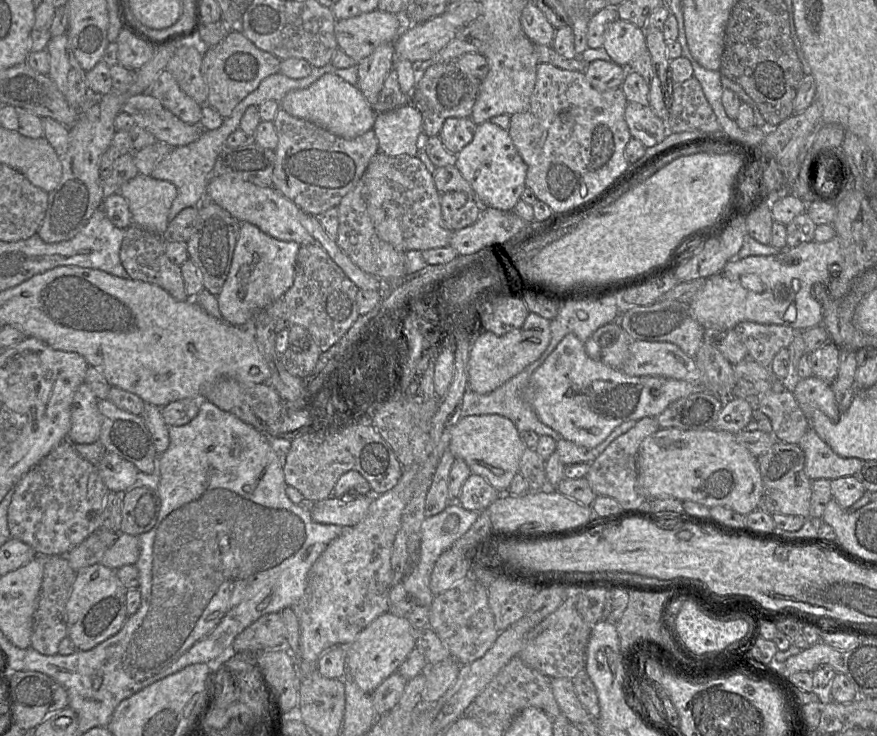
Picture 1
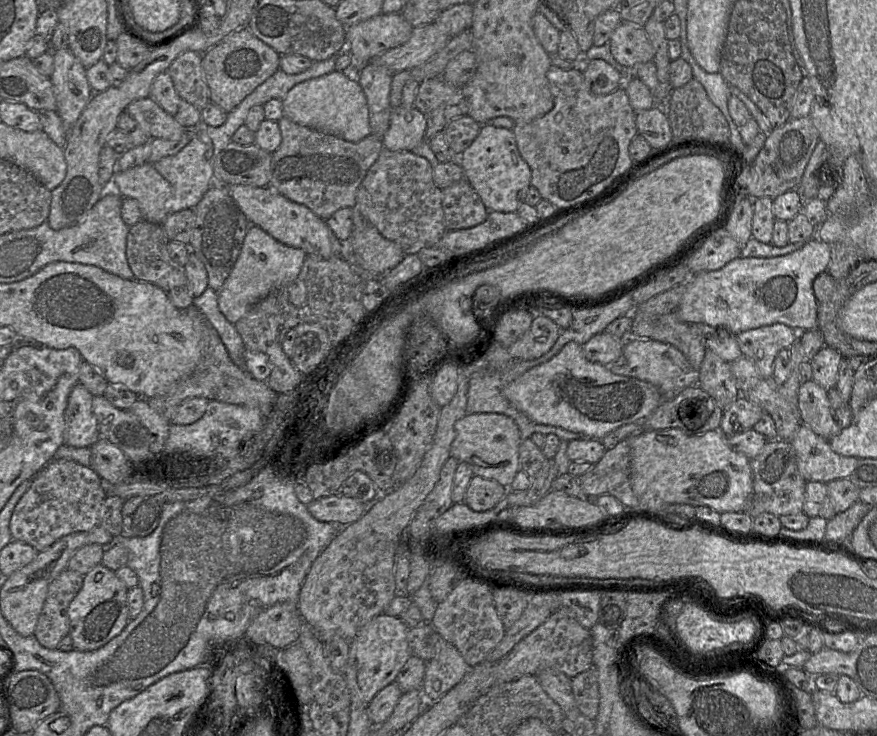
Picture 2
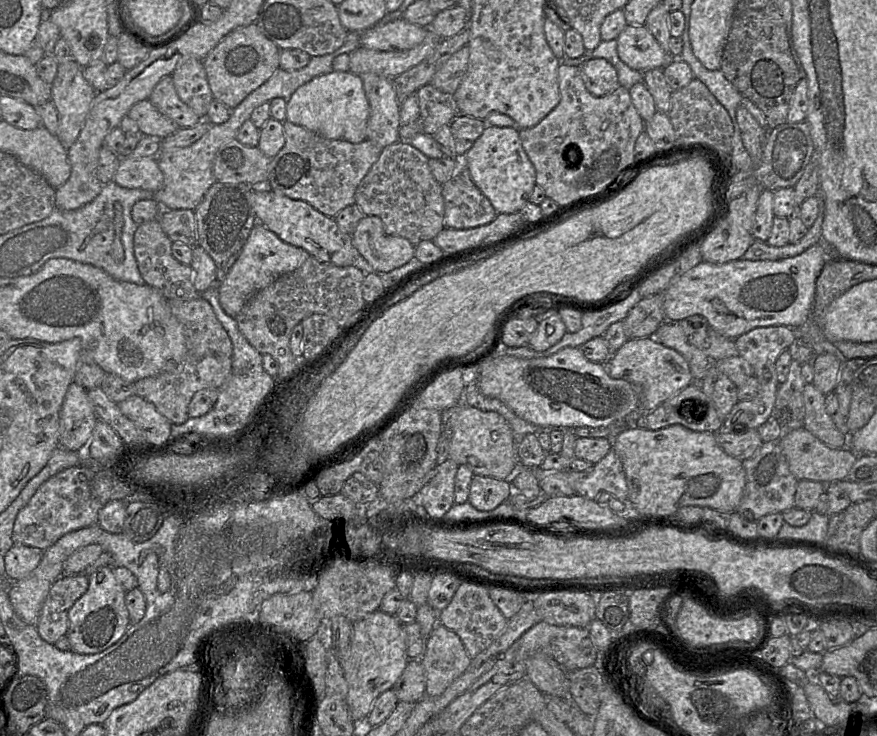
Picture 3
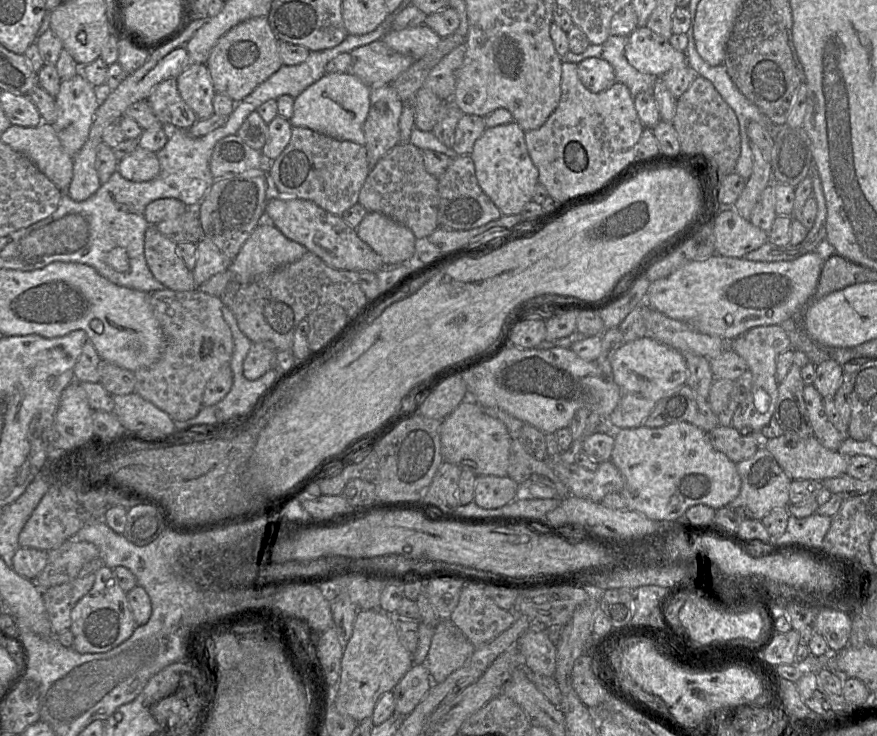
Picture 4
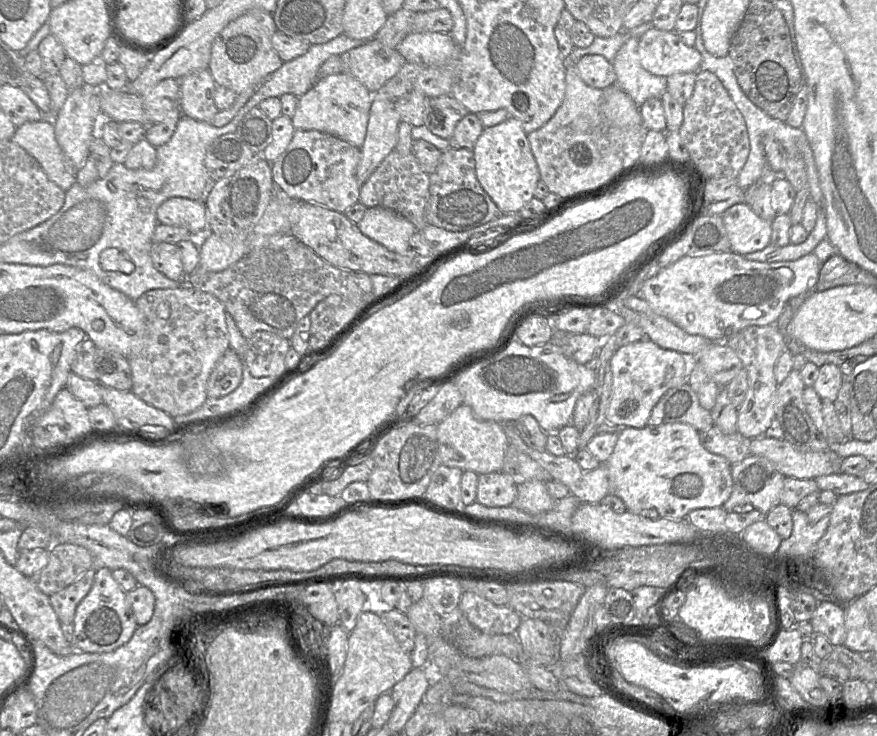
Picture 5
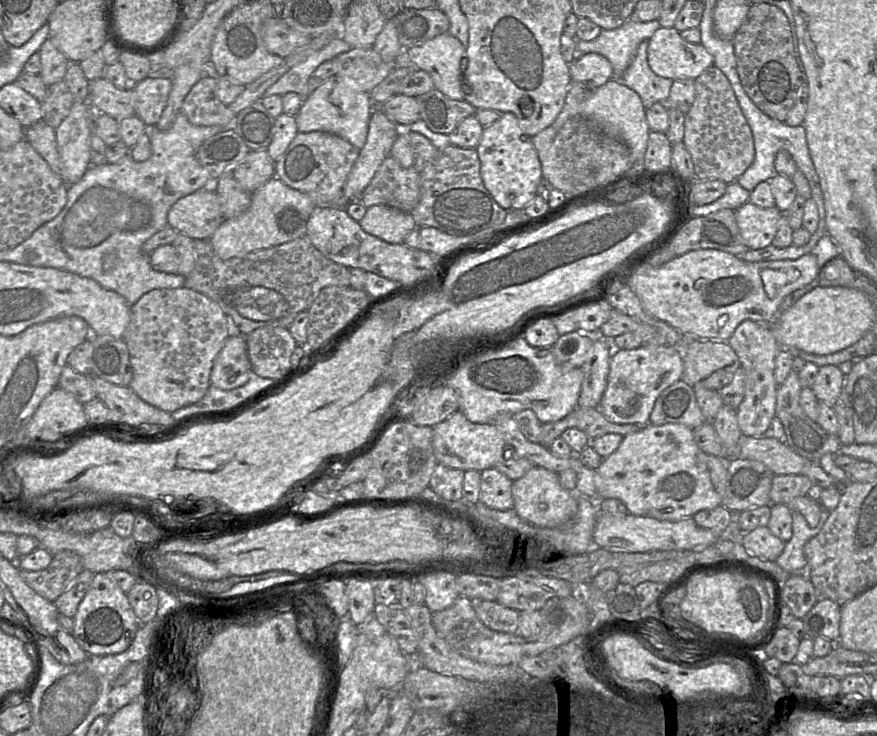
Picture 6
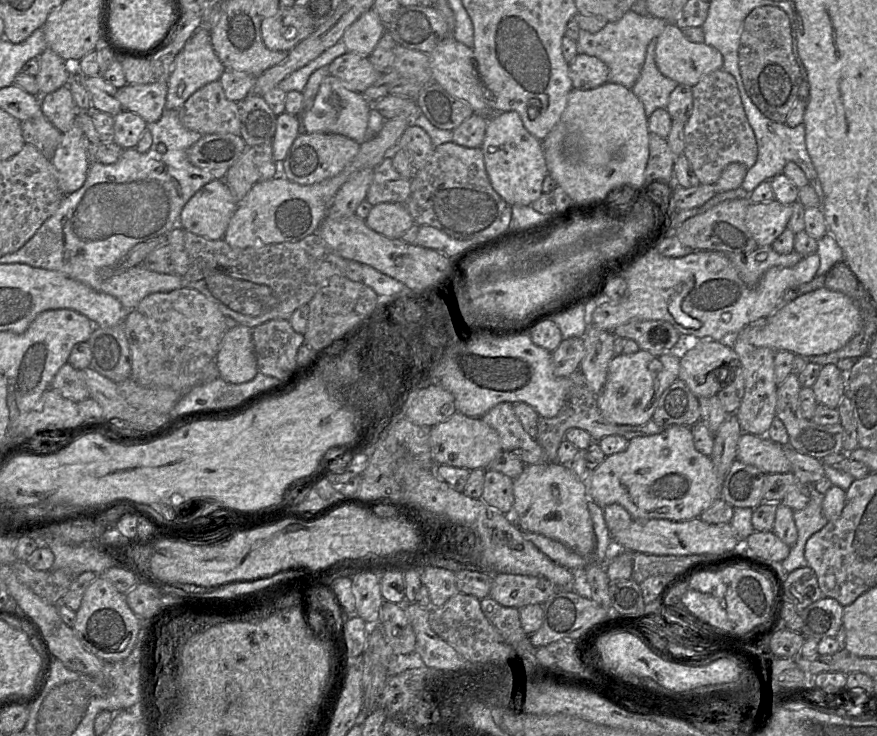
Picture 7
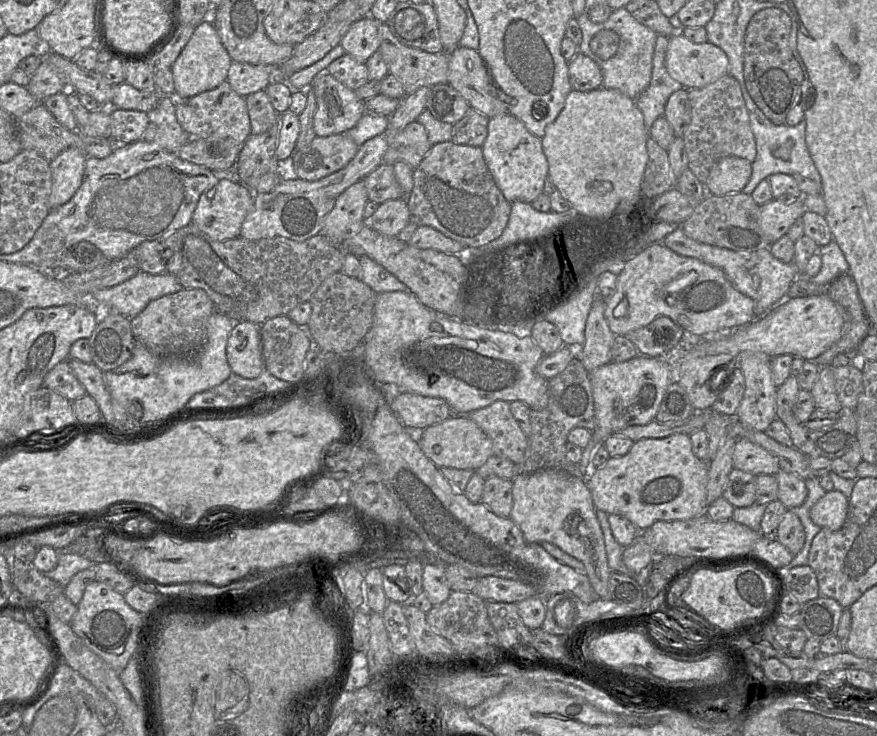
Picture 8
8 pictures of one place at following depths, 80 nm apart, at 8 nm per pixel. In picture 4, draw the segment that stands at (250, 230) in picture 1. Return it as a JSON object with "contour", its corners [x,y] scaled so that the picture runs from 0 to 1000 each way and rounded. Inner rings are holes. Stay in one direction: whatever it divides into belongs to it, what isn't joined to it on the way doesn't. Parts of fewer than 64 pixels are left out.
{"contour":[[[296,303],[278,329],[260,367],[265,372],[265,380],[282,386],[296,374],[307,372],[326,359],[341,353],[350,341],[343,332],[325,322],[311,304]]]}

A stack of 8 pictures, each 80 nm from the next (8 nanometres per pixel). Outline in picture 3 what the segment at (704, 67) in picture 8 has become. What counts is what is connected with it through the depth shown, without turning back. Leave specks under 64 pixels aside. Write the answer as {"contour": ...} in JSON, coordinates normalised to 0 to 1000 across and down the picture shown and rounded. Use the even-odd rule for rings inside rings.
{"contour":[[[715,34],[702,57],[706,79],[722,95],[756,94],[766,80],[735,34]]]}

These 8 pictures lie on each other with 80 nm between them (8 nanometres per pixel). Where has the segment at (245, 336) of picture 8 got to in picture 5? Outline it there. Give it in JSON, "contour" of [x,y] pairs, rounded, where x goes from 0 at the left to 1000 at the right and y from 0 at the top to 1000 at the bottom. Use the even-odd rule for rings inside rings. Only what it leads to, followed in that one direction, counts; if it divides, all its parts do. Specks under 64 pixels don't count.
{"contour":[[[261,473],[237,514],[237,541],[251,541],[265,534],[274,523],[276,508],[276,490],[269,478]]]}

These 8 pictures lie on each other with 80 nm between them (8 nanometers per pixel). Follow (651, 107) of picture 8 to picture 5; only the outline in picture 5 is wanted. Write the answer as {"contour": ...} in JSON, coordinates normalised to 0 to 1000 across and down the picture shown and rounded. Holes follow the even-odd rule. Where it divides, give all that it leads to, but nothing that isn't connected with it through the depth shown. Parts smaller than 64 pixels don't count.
{"contour":[[[718,50],[698,83],[702,115],[730,145],[740,133],[754,133],[761,125],[761,105],[737,96],[727,75],[727,53]]]}

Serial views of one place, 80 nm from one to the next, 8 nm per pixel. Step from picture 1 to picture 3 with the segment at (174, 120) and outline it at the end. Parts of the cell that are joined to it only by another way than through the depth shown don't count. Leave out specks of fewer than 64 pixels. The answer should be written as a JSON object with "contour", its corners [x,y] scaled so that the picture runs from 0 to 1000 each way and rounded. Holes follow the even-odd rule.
{"contour":[[[169,135],[153,141],[145,156],[156,167],[163,183],[187,189],[204,175],[198,164],[181,152]]]}

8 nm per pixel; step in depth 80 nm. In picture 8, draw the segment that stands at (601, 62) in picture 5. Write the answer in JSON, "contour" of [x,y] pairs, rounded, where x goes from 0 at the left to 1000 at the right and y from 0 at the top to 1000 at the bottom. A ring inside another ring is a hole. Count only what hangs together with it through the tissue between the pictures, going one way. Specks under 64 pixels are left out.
{"contour":[[[662,71],[648,86],[648,99],[653,122],[669,125],[686,118],[688,102],[684,91]]]}

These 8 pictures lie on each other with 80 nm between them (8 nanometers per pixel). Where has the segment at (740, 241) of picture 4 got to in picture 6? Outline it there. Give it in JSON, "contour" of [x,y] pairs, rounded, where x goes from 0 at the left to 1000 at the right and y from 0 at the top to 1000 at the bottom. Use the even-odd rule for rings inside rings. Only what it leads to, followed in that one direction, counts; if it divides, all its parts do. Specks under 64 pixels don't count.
{"contour":[[[854,273],[838,285],[844,319],[854,340],[880,333],[892,292],[885,281],[865,283]]]}

